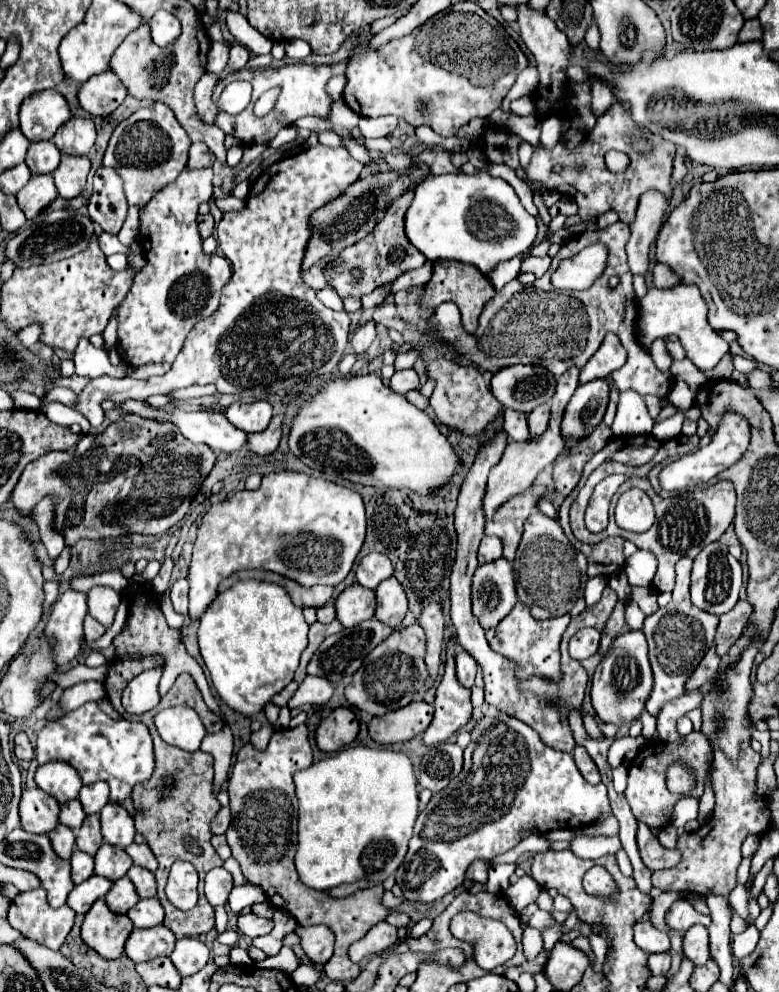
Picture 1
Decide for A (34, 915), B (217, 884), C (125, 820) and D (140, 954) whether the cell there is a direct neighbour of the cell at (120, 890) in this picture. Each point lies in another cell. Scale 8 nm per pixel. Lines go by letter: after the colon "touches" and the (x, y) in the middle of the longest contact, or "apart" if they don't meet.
A: apart
B: apart
C: apart
D: apart

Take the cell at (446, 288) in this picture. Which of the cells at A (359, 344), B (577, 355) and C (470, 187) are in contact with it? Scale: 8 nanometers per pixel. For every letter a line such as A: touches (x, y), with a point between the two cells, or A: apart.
A: apart
B: touches (460, 313)
C: touches (462, 262)

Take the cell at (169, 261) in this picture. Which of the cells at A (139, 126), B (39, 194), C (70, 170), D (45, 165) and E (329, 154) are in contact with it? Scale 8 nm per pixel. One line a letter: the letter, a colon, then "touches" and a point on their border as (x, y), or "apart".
A: touches (163, 187)
B: apart
C: apart
D: apart
E: touches (213, 311)

